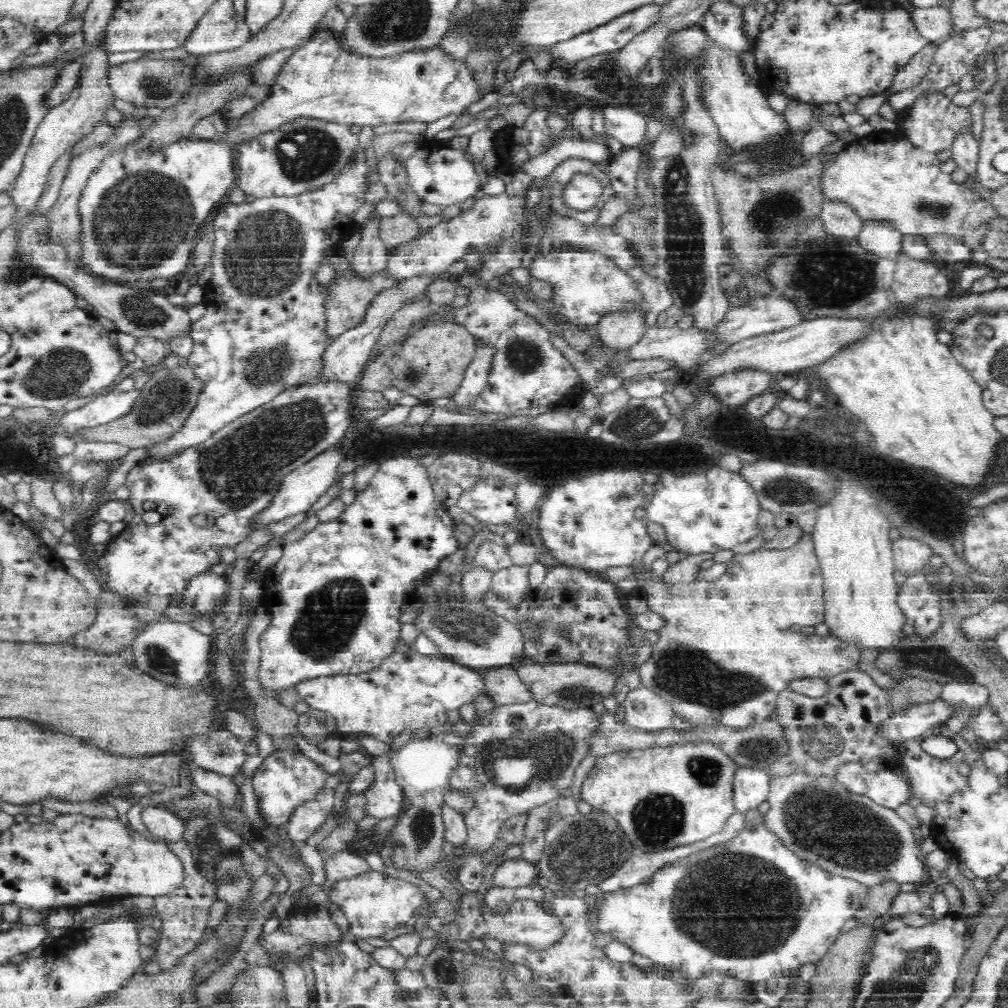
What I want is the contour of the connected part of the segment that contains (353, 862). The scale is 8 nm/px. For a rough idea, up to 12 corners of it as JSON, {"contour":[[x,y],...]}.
{"contour":[[362,854],[325,856],[327,885],[371,871]]}

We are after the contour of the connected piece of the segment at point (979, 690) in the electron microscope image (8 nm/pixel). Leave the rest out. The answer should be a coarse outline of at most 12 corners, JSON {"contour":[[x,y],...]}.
{"contour":[[970,682],[943,686],[942,697],[969,714],[987,704],[989,689]]}

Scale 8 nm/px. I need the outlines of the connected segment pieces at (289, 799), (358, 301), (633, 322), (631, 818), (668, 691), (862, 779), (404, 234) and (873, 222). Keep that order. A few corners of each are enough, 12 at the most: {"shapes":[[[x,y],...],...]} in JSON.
{"shapes":[[[272,752],[252,778],[266,824],[314,799],[326,771],[305,755]],[[348,272],[327,286],[325,338],[363,319],[370,299],[396,280]],[[641,311],[608,316],[598,326],[600,340],[631,345],[644,330]],[[710,739],[596,757],[581,798],[637,851],[703,841],[740,768]],[[805,535],[713,581],[666,618],[641,687],[696,726],[764,724],[796,679],[860,670],[824,624]],[[846,763],[836,779],[856,794],[896,809],[911,798],[904,776],[870,774]],[[408,212],[378,221],[389,250],[422,232]],[[866,219],[857,234],[871,256],[900,253],[905,234],[886,219]]]}

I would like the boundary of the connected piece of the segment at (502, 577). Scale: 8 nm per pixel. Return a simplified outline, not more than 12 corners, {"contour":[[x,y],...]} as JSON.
{"contour":[[510,565],[492,591],[519,604],[528,595],[531,565]]}

